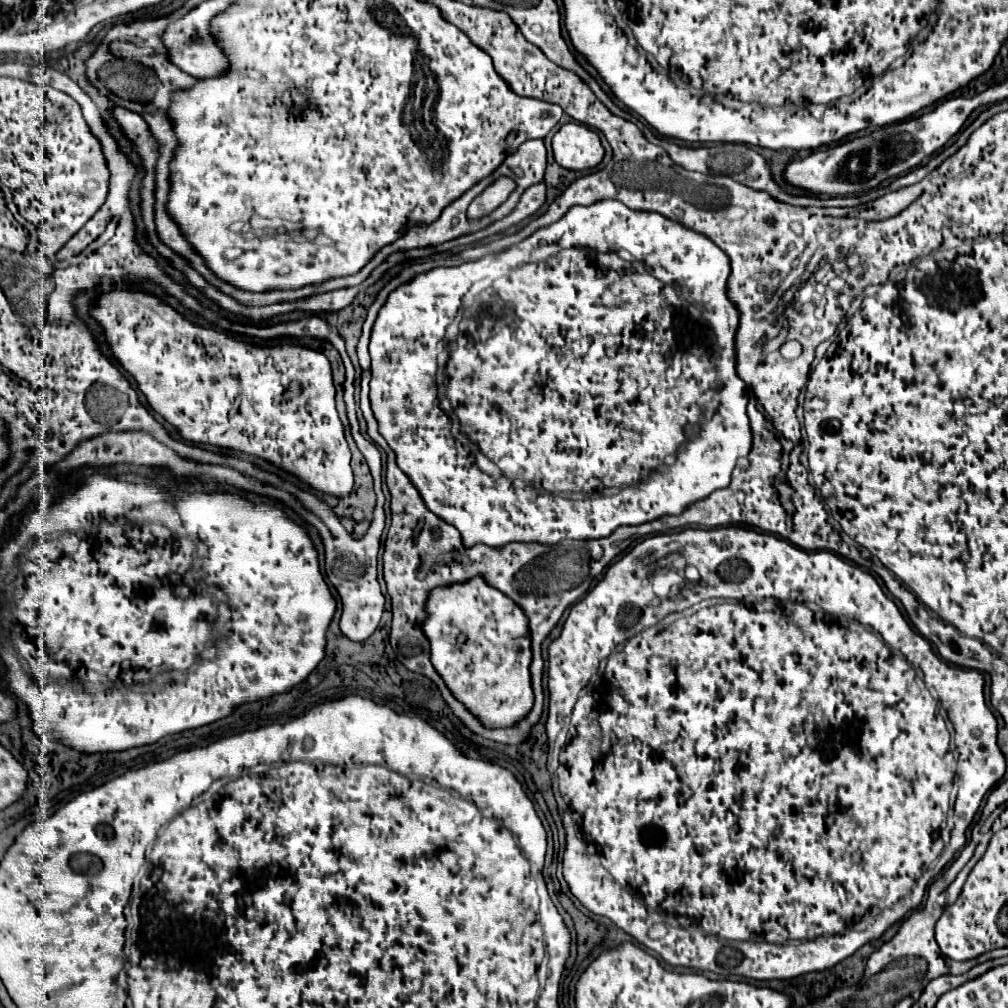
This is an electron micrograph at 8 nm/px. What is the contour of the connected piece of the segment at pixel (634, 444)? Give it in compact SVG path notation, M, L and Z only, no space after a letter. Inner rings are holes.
M599 200L597 204L591 204L591 206L573 206L573 208L569 208L569 212L567 212L561 220L557 220L555 224L551 224L551 226L547 226L547 228L539 228L537 232L534 232L531 236L524 239L519 244L515 244L515 246L507 248L507 250L491 252L491 254L487 254L487 256L483 256L481 260L475 260L475 262L463 262L463 264L459 264L459 266L451 266L451 268L433 268L433 270L429 270L427 274L417 274L411 282L401 284L399 288L395 288L395 290L389 294L387 302L385 302L385 304L383 304L383 308L379 310L379 316L377 316L375 324L373 324L373 330L371 330L371 342L369 342L369 354L371 354L371 392L369 392L369 400L371 400L371 410L373 410L373 414L375 414L375 420L377 420L377 424L379 424L379 434L387 440L387 444L389 444L389 446L391 446L391 450L395 452L395 456L397 456L397 466L399 466L399 468L407 474L407 478L411 480L411 484L417 488L417 492L421 494L421 498L423 498L425 506L427 506L427 508L429 508L435 516L439 516L441 520L445 520L447 524L455 526L455 528L461 532L461 538L463 538L463 546L465 546L465 548L471 548L471 546L475 546L475 544L485 544L485 546L491 546L491 548L503 548L503 546L507 546L507 544L511 544L511 542L557 544L559 540L565 540L565 538L569 538L569 540L605 538L605 536L609 536L611 532L615 532L619 526L645 524L645 522L657 520L657 518L661 518L661 516L681 514L681 512L685 512L685 510L687 510L687 506L689 506L689 504L695 504L697 500L703 500L705 496L709 496L709 494L711 494L711 492L715 492L715 490L727 488L727 486L729 486L729 482L731 482L731 472L733 472L733 468L735 468L737 460L739 460L739 458L743 458L743 456L749 456L749 452L751 452L751 444L753 444L753 432L751 432L749 418L747 418L747 402L749 402L749 398L747 398L747 386L745 386L745 382L743 382L743 380L739 378L739 374L737 374L735 334L737 334L737 328L739 328L739 310L735 310L735 304L727 298L729 262L731 262L731 260L727 258L727 254L725 254L725 252L721 252L721 248L719 248L717 244L713 244L711 240L707 240L707 236L705 236L705 234L695 232L695 230L691 230L691 228L683 226L683 224L681 224L681 222L677 222L677 220L665 218L665 216L661 216L661 214L657 214L657 212L631 210L631 208L627 208L623 202L617 202L617 200ZM619 250L627 250L627 252L635 258L635 266L627 264L627 262L625 262L619 254L617 254ZM653 274L667 276L667 280L675 280L675 284L679 284L679 288L683 288L683 292L687 292L687 296L691 296L693 300L699 300L699 304L703 304L703 308L707 308L707 320L711 320L711 328L713 328L713 332L715 332L715 338L717 338L717 342L719 342L719 346L721 346L721 354L723 354L723 358L719 360L719 376L723 376L723 388L721 388L721 382L719 382L719 376L717 376L717 358L719 358L719 352L715 352L715 350L713 350L715 346L713 346L713 338L711 338L711 328L709 328L707 320L703 318L703 308L701 308L701 310L697 310L695 306L691 306L691 304L689 304L689 302L687 302L687 300L679 294L679 290L677 290L675 286L671 286L671 284L659 284L659 280L655 280L655 276L653 276ZM481 278L497 278L497 280L493 282L493 286L489 286L487 290L483 290L483 292L479 292L479 294L477 294L477 300L475 300L475 304L473 304L473 310L471 310L471 312L467 312L467 314L465 314L465 318L463 318L463 320L461 320L461 324L459 324L459 334L457 334L457 338L455 338L453 342L449 342L449 348L445 348L445 342L443 342L445 326L453 320L453 316L455 316L455 314L462 308L463 294L471 288L471 284L473 284L473 282L477 282L477 280L481 280ZM445 349L449 350L449 360L447 360L447 364L443 366L443 384L447 386L445 398L449 400L449 404L451 404L451 408L453 408L455 416L457 416L457 418L459 418L459 422L461 422L461 432L463 432L463 436L469 436L469 440L473 440L473 442L481 448L481 452L483 452L485 456L491 456L491 460L493 460L497 466L501 466L503 476L505 476L505 478L509 478L509 480L503 480L503 478L495 480L495 478L487 476L485 472L481 472L481 470L477 468L477 464L475 464L475 456L471 454L471 450L469 450L467 446L463 446L461 442L457 442L455 438L451 438L451 434L449 434L449 426L451 426L451 424L449 424L449 416L447 416L445 412L441 412L441 408L439 408L438 385L436 382L436 374L438 370L437 354L440 354ZM673 455L678 456L677 461L670 466L666 465L665 458ZM511 482L523 482L525 486L535 488L535 492L537 492L539 496L535 496L535 492L527 492L527 488L519 488L519 484L517 484L517 486L513 486ZM605 488L615 488L617 492L615 492L615 494L611 494L611 496L595 496L595 492L601 492L601 490L605 490ZM559 492L585 494L585 498L587 498L587 500L585 500L585 498L579 498L579 496L575 496L575 500L571 500L571 496L559 496Z

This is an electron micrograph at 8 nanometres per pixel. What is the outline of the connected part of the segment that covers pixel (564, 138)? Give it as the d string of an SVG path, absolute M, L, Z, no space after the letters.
M569 122L553 136L553 154L557 164L567 170L587 170L595 168L605 152L599 136L591 128Z

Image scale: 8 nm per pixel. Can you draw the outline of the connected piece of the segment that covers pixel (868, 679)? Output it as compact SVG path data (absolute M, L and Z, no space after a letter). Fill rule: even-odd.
M721 526L721 528L713 528L713 530L689 528L683 532L675 532L675 534L655 534L655 536L645 538L635 548L631 548L623 558L619 558L615 564L611 564L605 572L603 580L597 582L597 586L569 610L569 616L567 616L563 630L561 630L561 636L549 644L547 652L549 652L549 658L547 658L549 660L549 670L547 670L547 688L549 688L547 736L549 736L549 744L555 742L559 728L567 728L567 744L559 752L559 768L557 768L557 782L559 782L559 792L563 798L559 802L559 808L571 808L571 812L559 812L561 820L563 820L563 828L567 832L567 846L565 846L565 856L563 856L563 878L567 880L571 894L589 912L609 918L613 924L617 924L617 928L621 928L623 932L633 936L639 944L647 946L649 950L655 950L665 962L669 962L675 968L693 968L693 970L703 970L703 972L715 972L723 978L745 976L745 978L753 978L753 980L789 980L789 978L797 978L801 974L807 974L807 972L819 972L819 970L833 968L837 962L841 962L841 960L849 958L853 952L857 952L863 944L881 938L895 922L903 920L911 910L921 906L927 886L939 876L939 872L945 868L945 864L953 860L955 852L959 852L967 844L965 832L971 826L973 816L977 814L985 794L1003 778L1005 768L1007 768L1005 756L997 744L997 720L985 704L985 694L983 694L985 678L981 672L965 670L965 668L959 668L955 664L941 660L933 652L931 644L921 634L917 634L911 628L911 624L903 618L897 604L885 596L885 592L877 584L877 580L869 572L865 572L863 568L845 562L843 558L839 558L833 552L823 552L823 550L807 552L807 550L801 550L801 548L789 544L783 538L777 538L777 536L765 534L765 532L757 532L757 530L751 530L745 526ZM677 556L683 556L687 560L687 564L693 564L692 566L697 568L700 574L698 582L691 583L684 576L678 574L678 571L672 566L663 567L671 560L675 560ZM938 703L945 710L945 716L955 726L955 748L959 752L959 760L957 760L957 753L952 749L951 736L949 736L949 730L945 726L945 718L941 716L941 712L937 708ZM955 770L957 770L959 792L957 792L957 800L950 802L951 790L955 784ZM657 922L663 922L669 928L667 928L667 934L663 938L653 940L649 936L649 928L651 928L651 924L657 924Z

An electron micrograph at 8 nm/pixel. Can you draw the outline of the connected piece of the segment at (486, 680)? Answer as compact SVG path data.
M473 578L467 584L455 584L451 588L431 592L427 610L431 616L423 626L423 632L431 640L431 662L455 698L461 700L475 716L479 716L485 726L511 726L521 720L533 706L529 676L531 638L527 636L527 618L523 616L523 610L511 604L511 600L499 590L487 586L483 578Z

